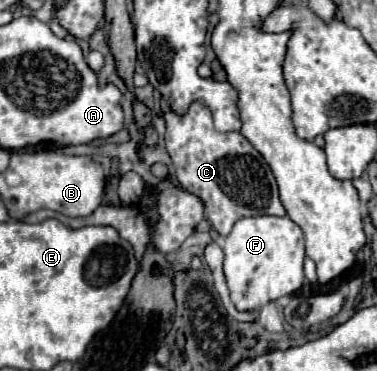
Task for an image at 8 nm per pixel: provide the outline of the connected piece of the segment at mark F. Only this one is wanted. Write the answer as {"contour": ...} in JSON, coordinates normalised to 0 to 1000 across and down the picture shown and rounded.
{"contour":[[[764,582],[637,588],[594,642],[594,744],[631,836],[684,836],[716,809],[785,787],[806,760],[806,631]]]}

